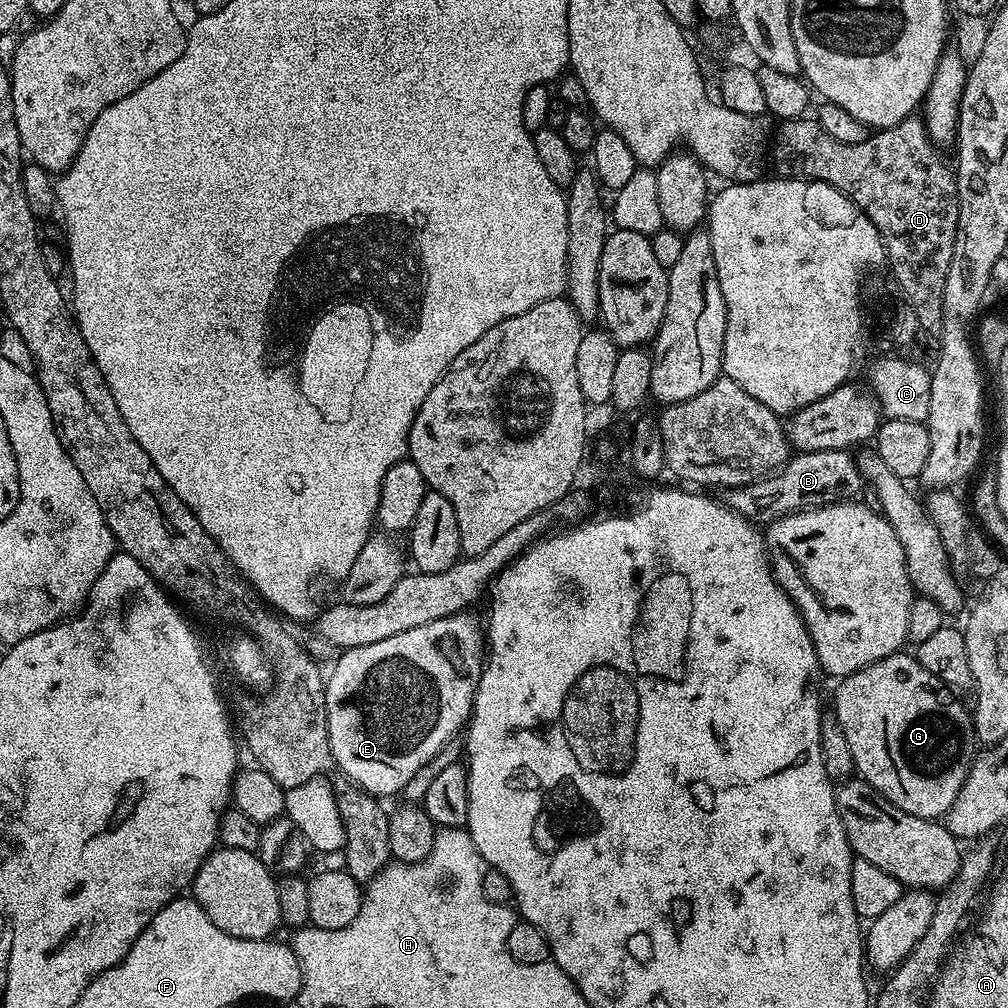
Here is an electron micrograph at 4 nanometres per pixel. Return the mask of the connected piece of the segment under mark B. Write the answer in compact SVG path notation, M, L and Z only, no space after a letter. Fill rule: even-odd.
M818 450L793 455L779 472L741 488L729 488L726 503L738 514L760 526L781 520L791 512L805 508L823 508L826 504L848 502L861 491L862 477L853 453L848 450Z

